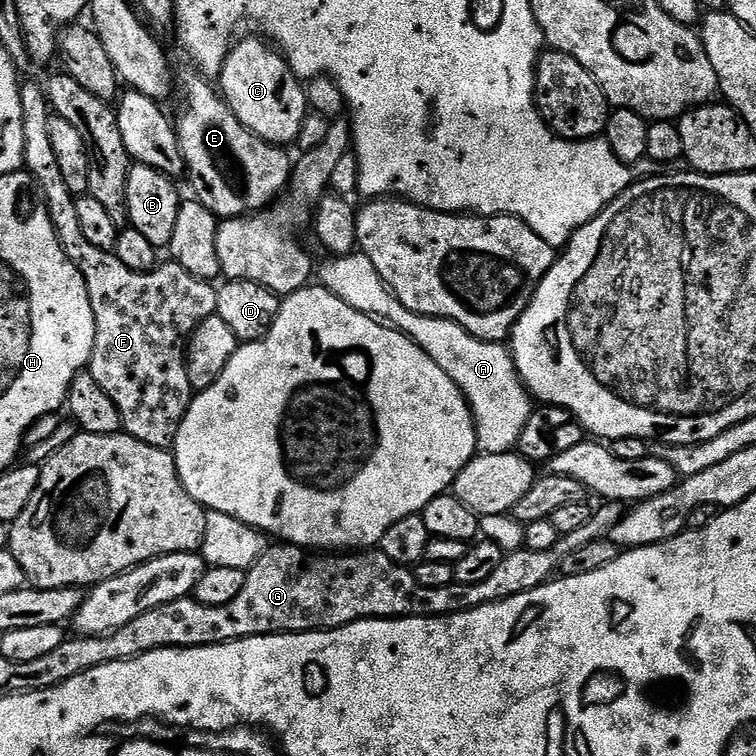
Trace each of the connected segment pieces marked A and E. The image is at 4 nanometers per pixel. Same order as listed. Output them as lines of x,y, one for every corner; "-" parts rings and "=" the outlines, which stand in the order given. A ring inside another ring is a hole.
359,250
349,256
328,258
321,268
319,265
318,284
330,294
342,298
346,306
371,316
373,320
387,322
409,336
419,348
430,354
430,358
434,358
434,362
438,362
438,366
442,366
442,370
446,370
446,374
450,374
472,407
476,446
481,453
502,454
513,451
519,445
522,426
526,426
530,418
534,400
516,373
511,351
503,343
480,340
452,320
419,316
414,314
414,310
406,310
406,306
402,306
402,302
398,302
398,298
388,289
386,282
382,282
378,270
374,270
374,262
370,262
370,258
=
191,71
185,74
181,84
179,81
179,91
180,88
184,91
184,109
181,110
180,117
175,117
174,120
176,137
184,155
186,180
192,183
191,195
217,218
250,216
265,211
269,206
277,203
287,189
292,178
293,157
288,157
283,147
266,142
258,138
258,134
246,130
246,126
238,122
230,106
214,87
213,81
199,71

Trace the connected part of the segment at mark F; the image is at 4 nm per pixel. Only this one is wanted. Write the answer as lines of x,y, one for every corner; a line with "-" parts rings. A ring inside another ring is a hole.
21,83
20,101
22,102
22,134
24,135
24,168
32,177
35,187
40,187
44,195
43,207
48,210
54,230
58,234
64,253
71,258
74,266
82,274
86,282
86,290
90,294
90,306
94,310
96,333
94,334
94,350
87,366
94,382
106,390
106,394
118,406
120,423
127,435
138,438
155,448
171,449
176,443
176,431
180,428
186,410
192,405
194,395
190,386
190,378
186,374
184,357
188,351
188,338
192,331
206,318
216,315
217,289
207,280
194,278
182,266
175,262
157,263
150,272
135,272
130,266
122,266
115,252
98,250
82,235
78,222
78,206
76,197
67,188
62,178
62,169
54,155
54,145
50,143
50,122
53,118
52,105
39,83

